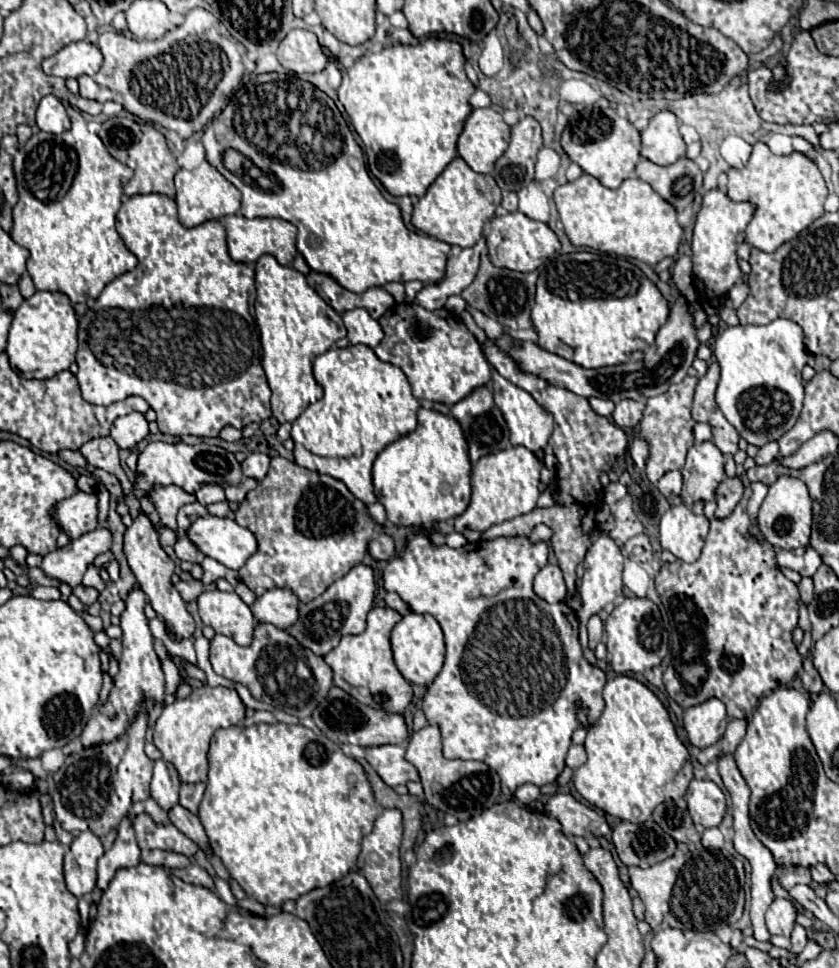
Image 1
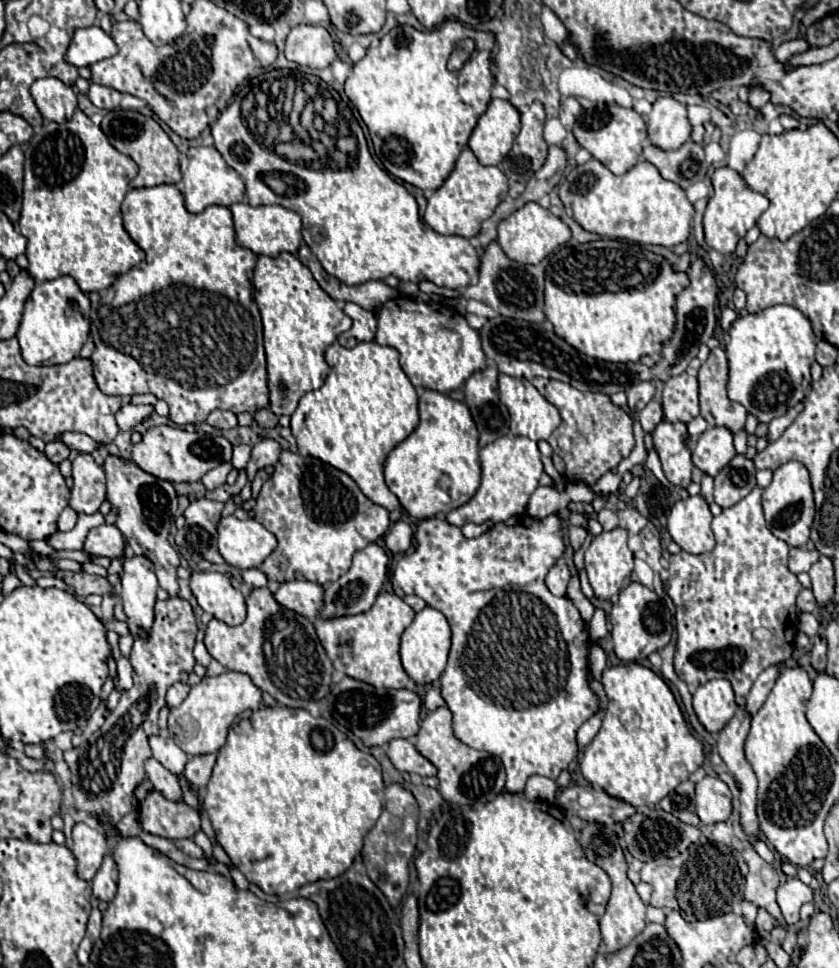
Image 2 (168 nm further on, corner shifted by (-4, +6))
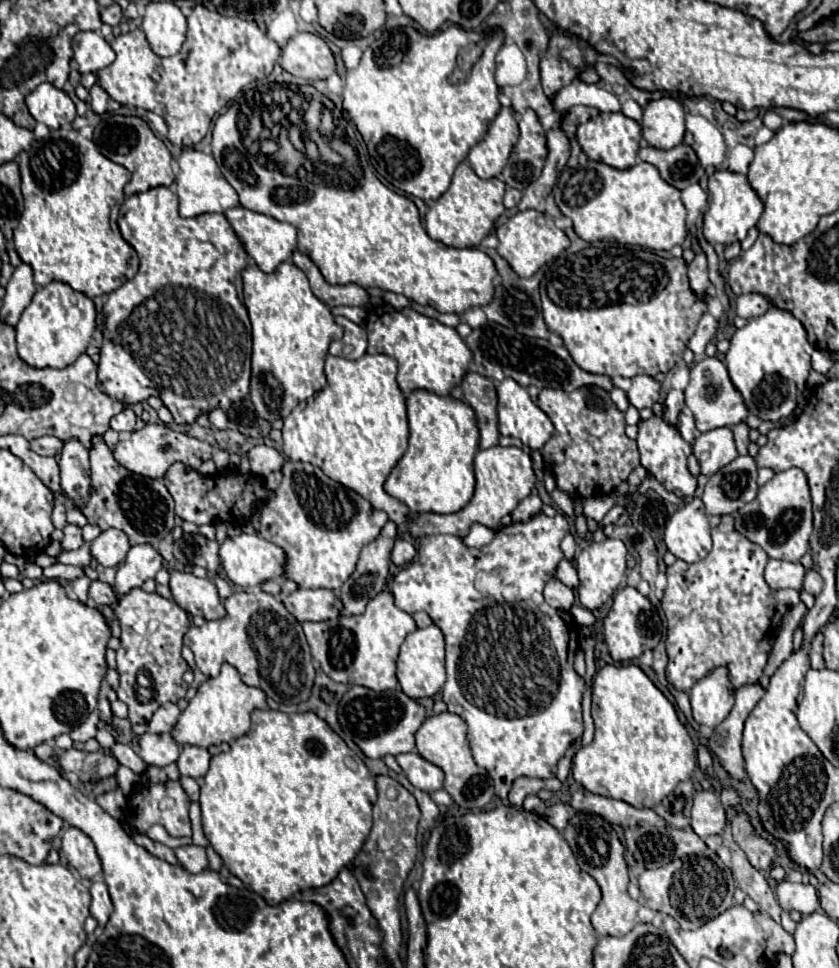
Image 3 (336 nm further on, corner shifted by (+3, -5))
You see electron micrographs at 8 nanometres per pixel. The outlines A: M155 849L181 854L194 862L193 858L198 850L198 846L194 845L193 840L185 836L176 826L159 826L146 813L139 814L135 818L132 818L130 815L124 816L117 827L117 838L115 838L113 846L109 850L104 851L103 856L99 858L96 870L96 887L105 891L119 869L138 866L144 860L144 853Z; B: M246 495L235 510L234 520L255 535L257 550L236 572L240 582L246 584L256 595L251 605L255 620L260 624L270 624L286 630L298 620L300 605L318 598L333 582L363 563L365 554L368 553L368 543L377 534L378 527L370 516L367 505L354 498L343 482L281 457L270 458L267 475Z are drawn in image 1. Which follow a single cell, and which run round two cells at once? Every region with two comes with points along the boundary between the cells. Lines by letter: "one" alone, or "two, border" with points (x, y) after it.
A: two, border (133, 818), (131, 823), (136, 844), (144, 852)
B: two, border (256, 596), (269, 588), (282, 587), (288, 589), (300, 604)

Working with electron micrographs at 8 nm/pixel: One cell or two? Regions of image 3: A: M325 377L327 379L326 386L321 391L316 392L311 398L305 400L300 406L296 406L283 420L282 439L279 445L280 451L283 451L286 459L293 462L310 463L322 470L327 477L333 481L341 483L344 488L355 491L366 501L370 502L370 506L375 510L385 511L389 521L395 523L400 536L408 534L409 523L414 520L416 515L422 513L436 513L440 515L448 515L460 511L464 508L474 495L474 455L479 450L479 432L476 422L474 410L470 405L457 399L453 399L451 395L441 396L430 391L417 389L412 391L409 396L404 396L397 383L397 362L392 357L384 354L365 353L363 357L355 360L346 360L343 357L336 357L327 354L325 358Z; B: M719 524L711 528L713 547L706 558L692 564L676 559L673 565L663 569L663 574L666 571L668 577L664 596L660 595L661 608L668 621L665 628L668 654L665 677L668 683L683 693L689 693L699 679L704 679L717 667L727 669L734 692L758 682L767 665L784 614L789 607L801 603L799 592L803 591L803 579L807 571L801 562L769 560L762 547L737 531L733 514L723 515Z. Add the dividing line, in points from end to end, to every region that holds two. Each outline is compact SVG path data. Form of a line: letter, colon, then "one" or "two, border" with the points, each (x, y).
A: two, border (406, 397), (408, 444), (391, 468), (382, 487), (415, 515)
B: two, border (769, 560), (764, 568), (765, 580), (774, 589), (788, 588), (799, 591)

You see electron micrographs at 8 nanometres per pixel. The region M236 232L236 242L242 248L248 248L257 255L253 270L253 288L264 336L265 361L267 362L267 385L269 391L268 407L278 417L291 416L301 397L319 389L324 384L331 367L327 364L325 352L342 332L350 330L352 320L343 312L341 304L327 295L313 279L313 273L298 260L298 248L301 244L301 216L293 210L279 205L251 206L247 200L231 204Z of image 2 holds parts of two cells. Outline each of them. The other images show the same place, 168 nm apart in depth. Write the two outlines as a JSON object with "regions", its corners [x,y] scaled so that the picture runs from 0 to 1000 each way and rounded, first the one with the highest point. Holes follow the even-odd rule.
{"regions":[[[[294,207],[275,211],[281,240],[281,250],[288,256],[296,256],[304,263],[316,263],[330,267],[335,260],[344,260],[355,263],[356,252],[359,252],[359,223],[349,217],[343,217],[333,212],[299,213]]],[[[335,260],[330,267],[306,263],[302,279],[302,298],[304,314],[306,314],[315,347],[316,373],[318,374],[318,398],[321,404],[319,420],[331,431],[347,430],[359,410],[367,405],[380,402],[386,397],[395,379],[390,376],[387,364],[408,343],[417,341],[420,331],[409,322],[406,314],[390,305],[373,288],[373,282],[360,273],[353,263]]]]}

